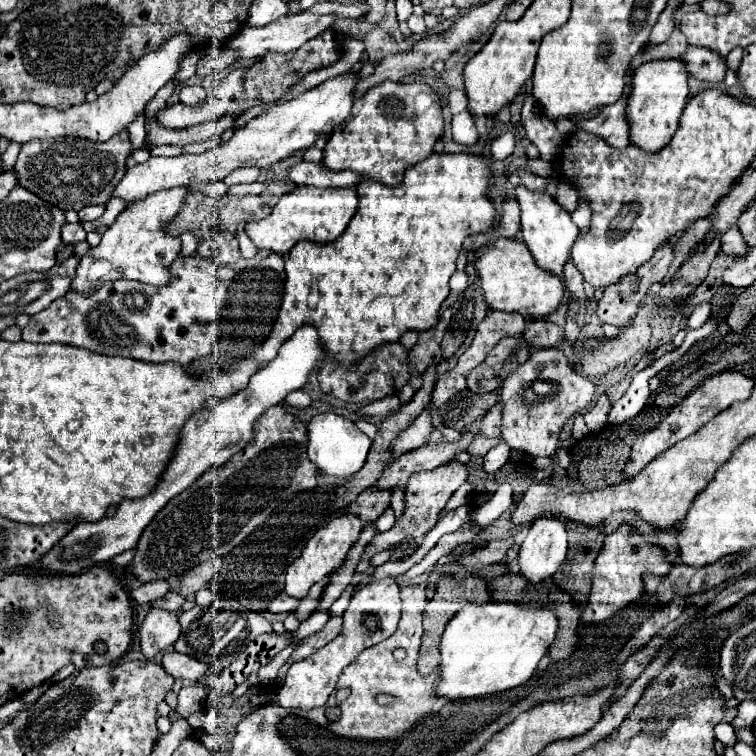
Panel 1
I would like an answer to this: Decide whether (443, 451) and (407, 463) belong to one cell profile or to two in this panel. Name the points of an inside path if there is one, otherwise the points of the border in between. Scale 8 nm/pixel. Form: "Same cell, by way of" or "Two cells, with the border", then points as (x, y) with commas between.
Same cell, by way of (425, 455)

